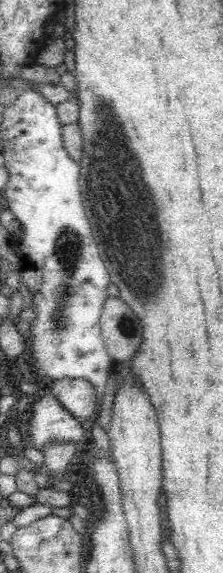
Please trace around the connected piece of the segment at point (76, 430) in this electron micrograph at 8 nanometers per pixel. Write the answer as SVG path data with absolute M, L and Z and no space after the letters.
M49 391L32 399L33 414L29 421L30 442L35 449L42 449L51 442L81 443L87 432L79 419L72 417Z

